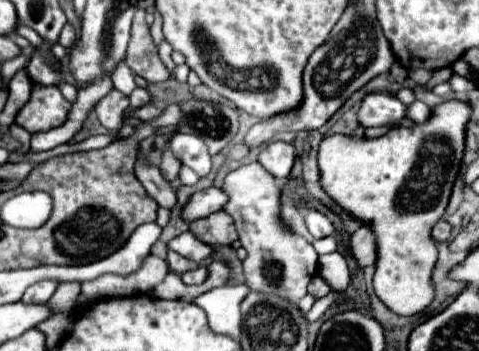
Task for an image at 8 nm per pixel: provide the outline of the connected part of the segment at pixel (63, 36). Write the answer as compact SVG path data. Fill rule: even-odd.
M66 24L66 26L62 28L62 32L60 32L58 44L64 46L64 48L70 48L70 46L74 44L74 40L76 40L76 28L70 26L70 24Z

